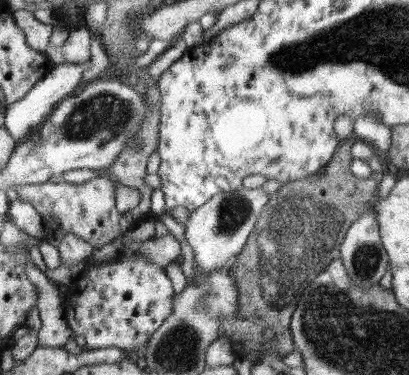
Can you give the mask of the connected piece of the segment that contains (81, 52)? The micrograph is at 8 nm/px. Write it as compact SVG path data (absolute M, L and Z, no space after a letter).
M88 28L70 30L62 48L46 48L52 64L86 64L90 60L90 32Z

